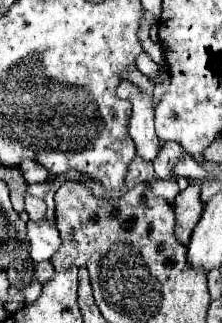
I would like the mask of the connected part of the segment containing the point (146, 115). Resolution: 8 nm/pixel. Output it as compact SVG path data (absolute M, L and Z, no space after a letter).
M138 93L130 97L132 115L128 121L128 133L136 145L136 155L144 161L154 161L160 151L160 141L154 131L154 105L152 95Z

